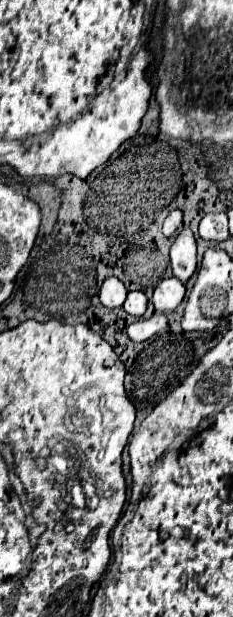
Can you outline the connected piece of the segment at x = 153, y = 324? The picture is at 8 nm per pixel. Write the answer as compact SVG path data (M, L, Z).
M154 313L150 319L138 319L138 321L130 323L128 329L126 329L126 333L128 333L128 337L130 337L132 341L140 343L140 341L146 341L146 339L150 339L152 335L160 333L162 329L166 329L166 325L168 325L166 315Z

